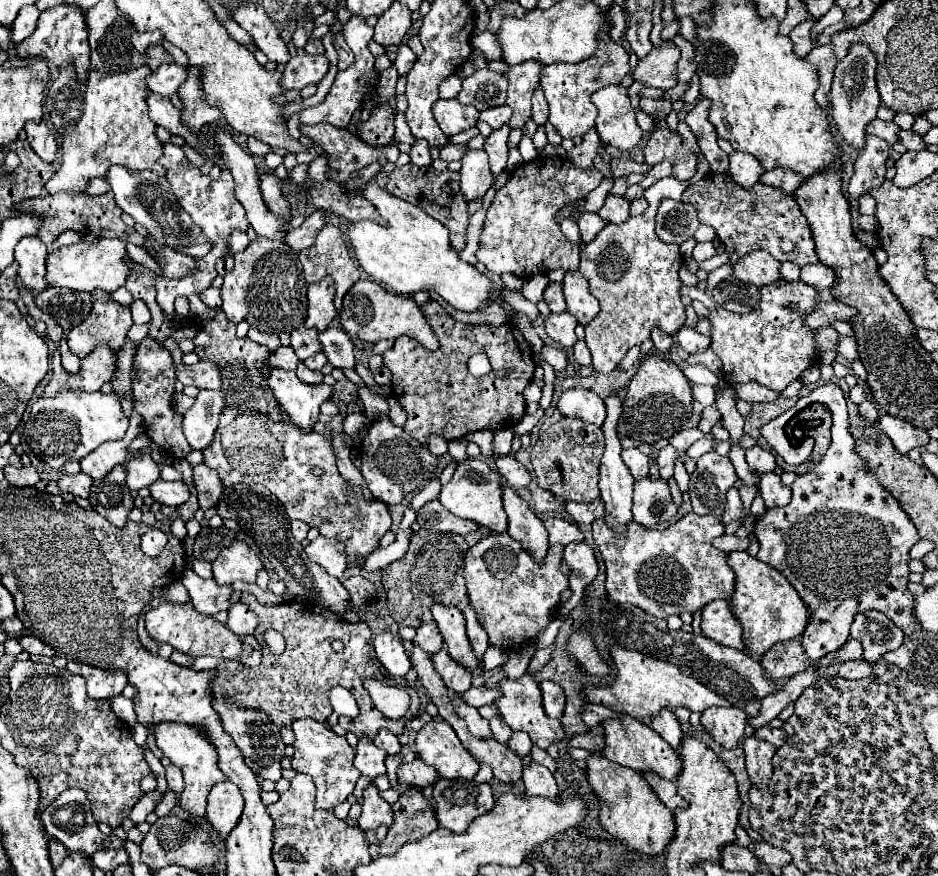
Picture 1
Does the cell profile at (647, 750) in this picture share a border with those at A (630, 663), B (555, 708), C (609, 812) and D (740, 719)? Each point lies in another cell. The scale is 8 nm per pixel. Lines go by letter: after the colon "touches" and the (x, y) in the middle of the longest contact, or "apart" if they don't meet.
A: touches (631, 716)
B: apart
C: touches (620, 764)
D: apart

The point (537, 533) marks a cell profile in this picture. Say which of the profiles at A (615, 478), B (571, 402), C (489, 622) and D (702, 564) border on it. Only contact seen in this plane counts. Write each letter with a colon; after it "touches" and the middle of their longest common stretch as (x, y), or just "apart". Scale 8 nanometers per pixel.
A: apart
B: apart
C: touches (528, 551)
D: apart

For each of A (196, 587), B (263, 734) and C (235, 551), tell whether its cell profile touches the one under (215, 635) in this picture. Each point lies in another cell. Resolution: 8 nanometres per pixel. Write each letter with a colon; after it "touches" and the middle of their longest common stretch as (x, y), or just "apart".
A: touches (198, 610)
B: apart
C: apart

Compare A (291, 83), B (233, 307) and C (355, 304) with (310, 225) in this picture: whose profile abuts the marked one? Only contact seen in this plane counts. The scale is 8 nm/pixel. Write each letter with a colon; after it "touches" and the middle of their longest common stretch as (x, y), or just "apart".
A: apart
B: touches (290, 247)
C: apart

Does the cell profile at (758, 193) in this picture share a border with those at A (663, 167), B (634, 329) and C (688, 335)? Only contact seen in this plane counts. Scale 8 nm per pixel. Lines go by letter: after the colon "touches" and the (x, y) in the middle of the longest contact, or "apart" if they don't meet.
A: apart
B: touches (682, 192)
C: apart

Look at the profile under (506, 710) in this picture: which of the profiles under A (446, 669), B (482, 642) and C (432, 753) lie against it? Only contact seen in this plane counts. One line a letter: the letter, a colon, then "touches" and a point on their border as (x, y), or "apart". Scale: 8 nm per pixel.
A: apart
B: apart
C: apart

